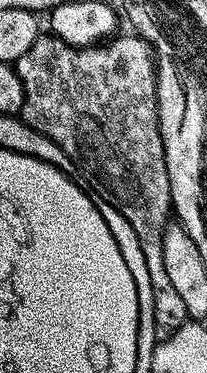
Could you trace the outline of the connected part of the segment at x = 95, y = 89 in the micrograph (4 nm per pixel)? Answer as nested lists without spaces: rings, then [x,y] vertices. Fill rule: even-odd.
[[[46,35],[39,36],[37,43],[32,47],[32,51],[28,51],[28,55],[24,55],[24,59],[17,62],[16,65],[26,91],[26,105],[22,108],[20,117],[21,120],[25,121],[27,125],[31,125],[40,135],[44,135],[49,141],[56,143],[56,147],[60,147],[64,151],[64,155],[68,155],[68,159],[72,159],[72,163],[78,165],[78,170],[85,177],[86,184],[99,197],[104,198],[113,209],[120,211],[120,215],[124,215],[124,219],[132,227],[132,231],[136,231],[136,239],[140,239],[140,247],[144,251],[144,259],[148,263],[148,275],[152,275],[154,318],[156,319],[159,330],[165,331],[167,334],[172,334],[178,329],[183,329],[191,318],[187,308],[184,307],[183,300],[180,299],[179,293],[176,292],[170,276],[167,274],[167,268],[164,267],[164,237],[166,227],[172,221],[174,200],[172,199],[172,183],[170,182],[168,163],[166,162],[166,144],[161,135],[161,115],[158,113],[158,62],[154,50],[150,48],[150,44],[143,41],[137,35],[129,36],[119,36],[117,39],[111,40],[109,44],[103,43],[89,49],[80,49],[75,45],[69,45],[53,35],[47,35],[47,37]]]

